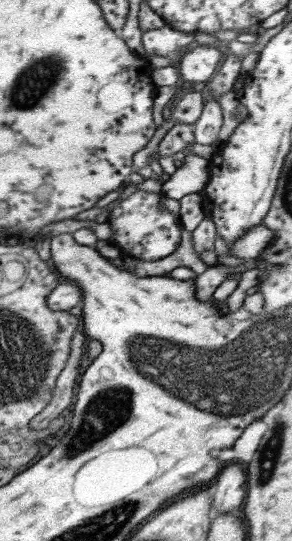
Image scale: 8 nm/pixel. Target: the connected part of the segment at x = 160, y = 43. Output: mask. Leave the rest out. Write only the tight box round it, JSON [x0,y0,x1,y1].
[144,24,195,56]

